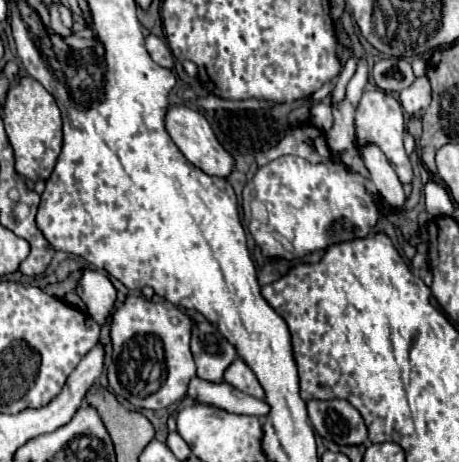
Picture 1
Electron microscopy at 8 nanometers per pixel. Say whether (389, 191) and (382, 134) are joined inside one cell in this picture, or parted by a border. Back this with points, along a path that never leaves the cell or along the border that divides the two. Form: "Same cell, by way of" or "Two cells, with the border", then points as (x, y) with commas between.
Two cells, with the border (364, 147), (366, 143), (375, 143), (379, 150), (383, 151), (383, 154), (386, 155), (388, 161), (393, 164), (394, 171), (405, 186)

